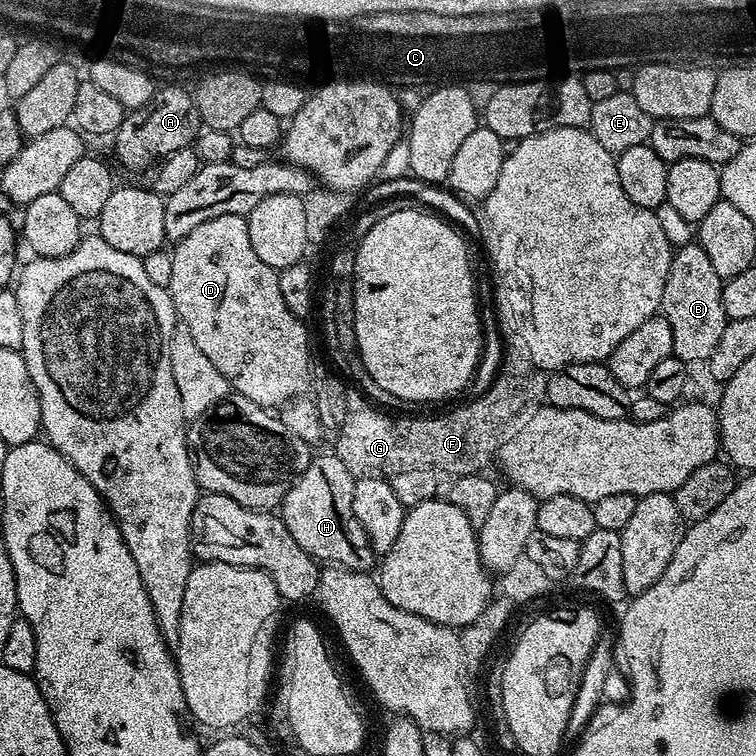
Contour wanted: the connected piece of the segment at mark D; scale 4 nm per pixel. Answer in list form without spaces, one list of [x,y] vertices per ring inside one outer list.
[[[222,214],[218,218],[210,218],[210,222],[202,222],[202,226],[190,230],[190,234],[175,241],[171,254],[174,258],[174,274],[170,278],[170,286],[167,289],[168,293],[172,295],[172,305],[176,308],[179,323],[188,327],[194,342],[198,342],[198,347],[205,352],[206,358],[210,358],[210,362],[214,362],[218,374],[222,374],[222,378],[226,378],[235,391],[237,388],[243,399],[254,402],[260,408],[276,410],[287,404],[289,400],[303,397],[305,395],[304,387],[308,384],[308,367],[312,364],[312,356],[308,353],[308,328],[304,325],[307,323],[301,317],[293,314],[290,306],[286,306],[286,302],[282,298],[282,290],[278,290],[279,271],[266,266],[266,262],[262,262],[262,258],[258,258],[258,254],[254,254],[254,246],[250,246],[250,230],[247,219],[234,214]]]

